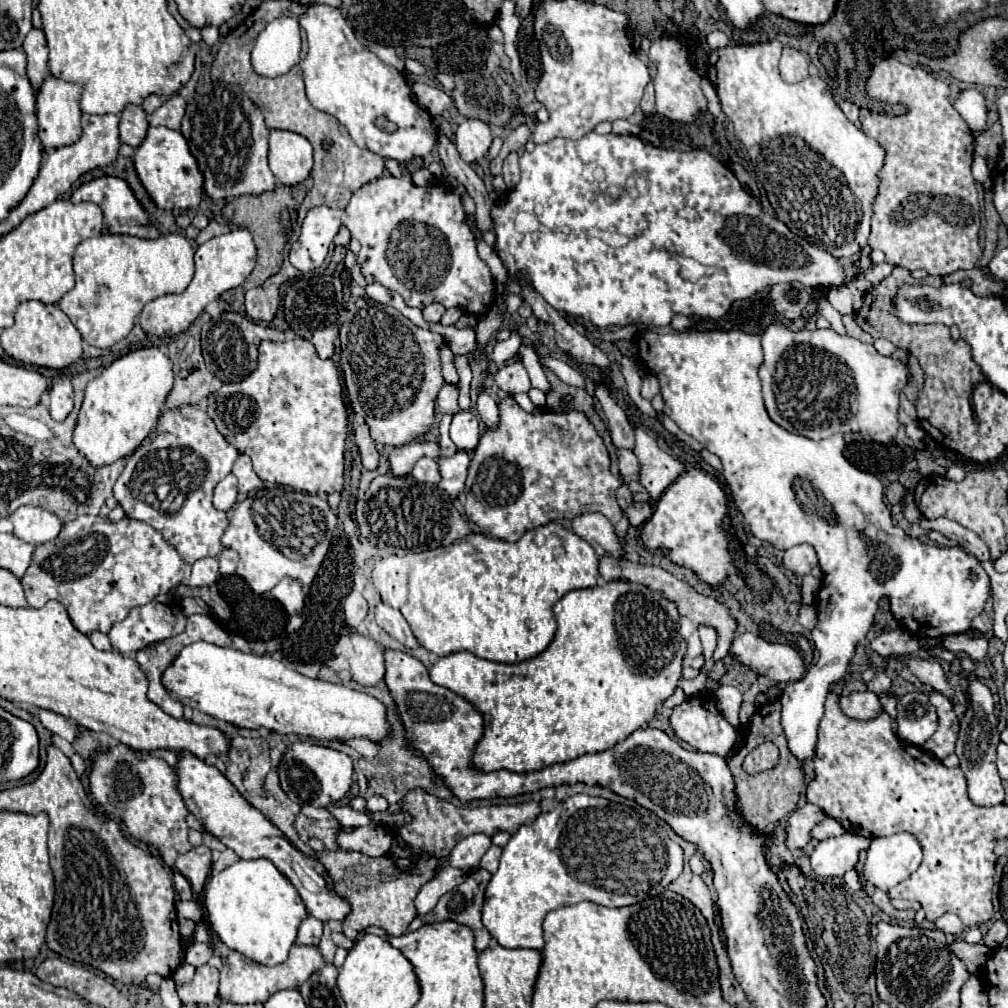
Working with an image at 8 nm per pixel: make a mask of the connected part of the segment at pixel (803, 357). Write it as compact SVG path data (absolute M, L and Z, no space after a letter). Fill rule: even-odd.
M769 325L761 339L765 361L759 367L763 399L769 417L783 429L809 439L835 433L867 433L877 443L887 443L897 433L899 393L907 381L907 365L883 357L873 345L841 337L833 329L791 331Z

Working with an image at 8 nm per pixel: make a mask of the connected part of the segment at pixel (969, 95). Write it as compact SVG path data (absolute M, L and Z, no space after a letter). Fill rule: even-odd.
M963 89L955 97L955 109L959 115L965 119L971 131L985 131L985 121L987 121L987 107L985 107L985 97L977 89Z

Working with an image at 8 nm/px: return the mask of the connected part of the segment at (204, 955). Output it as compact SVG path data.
M193 941L186 949L185 962L193 965L193 967L199 967L199 965L207 964L211 956L212 951L208 944Z

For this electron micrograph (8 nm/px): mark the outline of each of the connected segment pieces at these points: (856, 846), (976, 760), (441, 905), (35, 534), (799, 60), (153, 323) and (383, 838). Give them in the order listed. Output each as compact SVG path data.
M853 833L825 839L811 853L811 867L821 877L843 877L847 871L855 869L859 861L859 851L867 847L869 839Z
M973 681L969 685L969 697L971 697L971 705L961 721L955 755L959 757L959 761L961 761L959 767L967 779L969 799L979 807L995 807L995 805L1003 803L1003 787L1001 787L1001 777L995 767L995 747L999 743L999 733L997 733L993 697L991 697L989 687L985 687L981 681Z
M477 869L469 873L469 877L445 893L439 903L423 917L425 923L439 923L439 921L455 921L461 925L467 925L475 935L475 949L483 951L487 949L491 935L481 923L481 905L485 887L491 879L491 873L485 869Z
M19 507L9 515L9 519L15 525L13 533L33 545L57 539L63 529L63 521L53 511L43 507Z
M785 47L781 61L779 61L779 71L783 81L787 83L799 83L801 79L809 77L809 59L795 47Z
M235 229L227 235L215 237L195 251L195 277L189 283L189 287L179 293L179 295L163 295L153 301L149 301L143 311L141 311L141 327L149 335L157 337L173 337L183 333L207 307L207 303L219 299L223 291L235 289L243 285L243 281L251 275L255 269L257 261L257 251L255 251L255 241L253 235L247 229Z
M367 825L367 827L353 829L351 832L339 829L336 840L341 849L361 851L367 853L369 857L381 857L389 851L393 835L381 825Z

